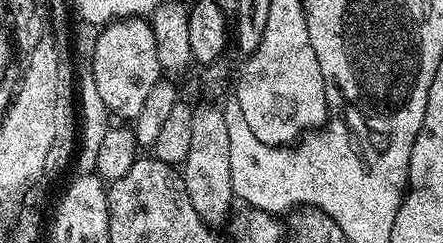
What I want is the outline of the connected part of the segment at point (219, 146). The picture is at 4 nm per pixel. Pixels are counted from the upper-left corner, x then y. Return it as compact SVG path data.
M202 101L202 104L194 107L188 157L180 164L180 170L184 185L188 189L188 197L192 197L192 209L200 213L200 217L207 225L225 224L232 214L236 196L232 189L232 157L228 141L228 121L226 112L221 106L218 107L210 101Z

